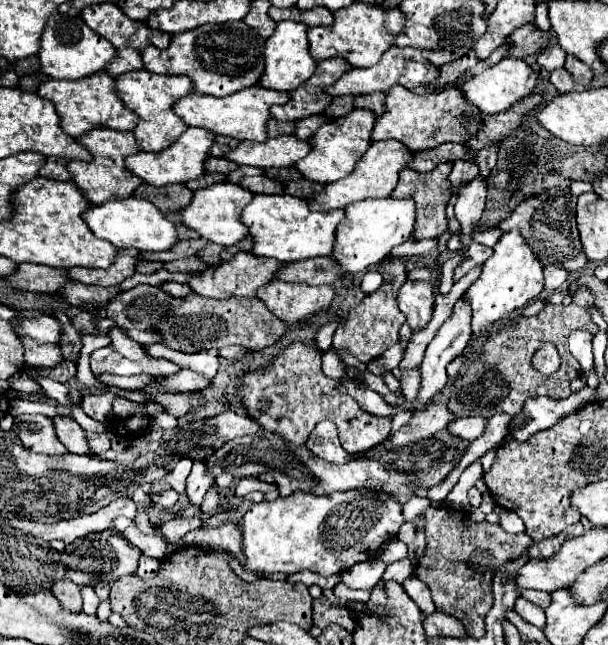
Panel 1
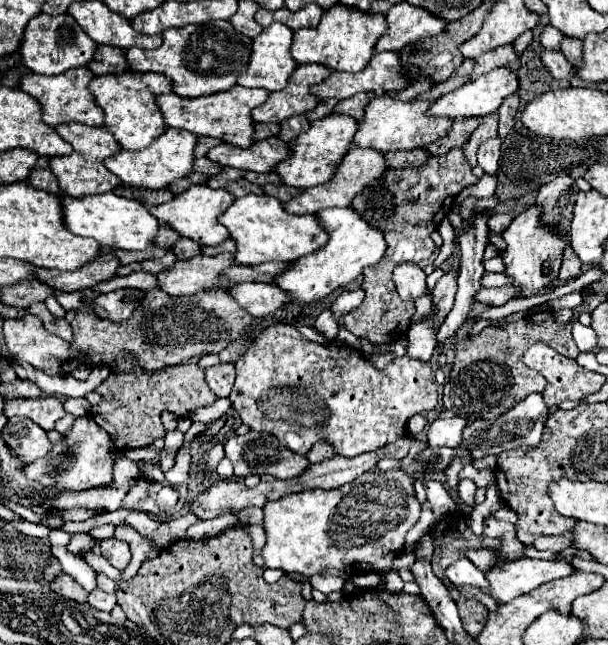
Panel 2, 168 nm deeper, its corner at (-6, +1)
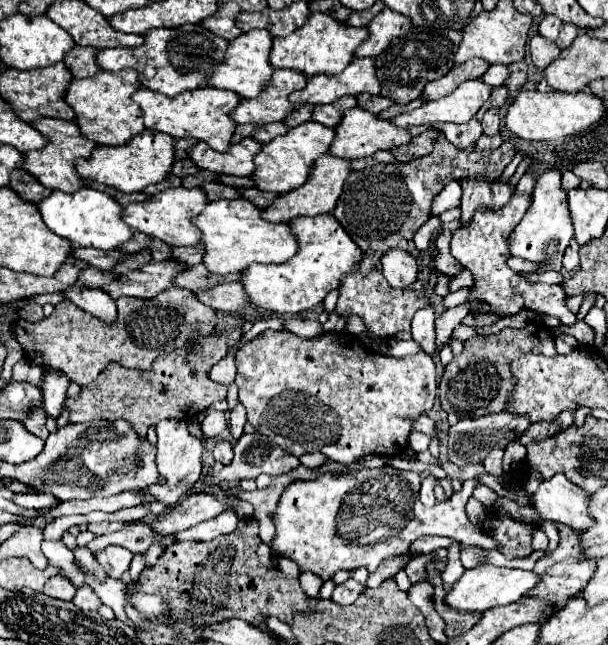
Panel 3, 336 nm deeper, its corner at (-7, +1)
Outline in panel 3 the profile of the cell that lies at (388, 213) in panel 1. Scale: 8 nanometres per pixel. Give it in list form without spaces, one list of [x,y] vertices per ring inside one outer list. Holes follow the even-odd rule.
[[[332,213],[296,217],[290,225],[300,241],[300,253],[296,253],[296,257],[280,265],[250,265],[242,271],[242,285],[248,289],[248,295],[252,295],[252,303],[274,313],[302,313],[316,307],[332,289],[340,287],[348,273],[358,269],[364,257],[362,249]]]

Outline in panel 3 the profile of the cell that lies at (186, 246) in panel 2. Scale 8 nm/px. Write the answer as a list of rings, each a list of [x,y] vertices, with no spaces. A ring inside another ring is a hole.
[[[152,239],[150,249],[152,249],[152,257],[154,257],[154,261],[172,259],[172,247],[168,247],[168,245],[166,245],[164,241],[160,241],[160,239]]]

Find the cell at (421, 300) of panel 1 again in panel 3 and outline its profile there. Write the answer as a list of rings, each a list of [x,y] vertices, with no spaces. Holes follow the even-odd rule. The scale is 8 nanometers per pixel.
[[[392,249],[382,261],[386,281],[396,289],[408,289],[418,277],[418,263],[410,253]]]

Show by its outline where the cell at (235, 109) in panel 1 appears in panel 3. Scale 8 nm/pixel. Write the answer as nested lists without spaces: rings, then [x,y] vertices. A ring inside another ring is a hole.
[[[216,87],[194,89],[192,93],[182,93],[180,97],[174,97],[174,99],[162,93],[150,91],[150,89],[138,89],[134,93],[134,101],[142,107],[144,125],[148,129],[164,131],[176,139],[194,137],[208,143],[216,151],[224,151],[230,147],[230,139],[236,131],[236,121],[230,117],[230,111],[236,109],[242,97],[224,89],[216,89]]]

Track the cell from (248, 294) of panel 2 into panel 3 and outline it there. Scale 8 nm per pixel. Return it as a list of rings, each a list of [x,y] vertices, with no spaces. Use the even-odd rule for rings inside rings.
[[[220,283],[208,291],[198,291],[196,295],[204,301],[204,305],[226,313],[234,313],[250,305],[250,297],[242,283]]]

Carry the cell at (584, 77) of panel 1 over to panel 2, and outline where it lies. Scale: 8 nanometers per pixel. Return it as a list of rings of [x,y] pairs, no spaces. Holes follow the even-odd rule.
[[[563,37],[561,51],[563,51],[563,55],[567,57],[569,63],[573,63],[573,65],[579,63],[579,59],[581,59],[581,41],[573,39],[573,37]]]

